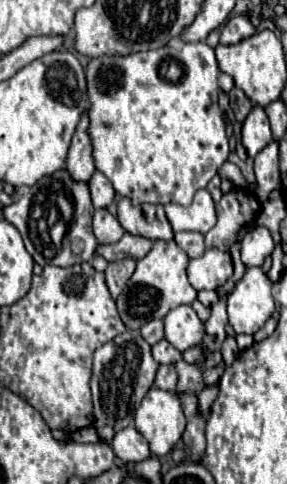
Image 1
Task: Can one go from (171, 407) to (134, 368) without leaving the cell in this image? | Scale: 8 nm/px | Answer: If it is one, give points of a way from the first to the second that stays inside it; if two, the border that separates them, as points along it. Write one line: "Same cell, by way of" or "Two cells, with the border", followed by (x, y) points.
Two cells, with the border (134, 425), (135, 412), (141, 405), (143, 398), (147, 395), (147, 392), (154, 385)

